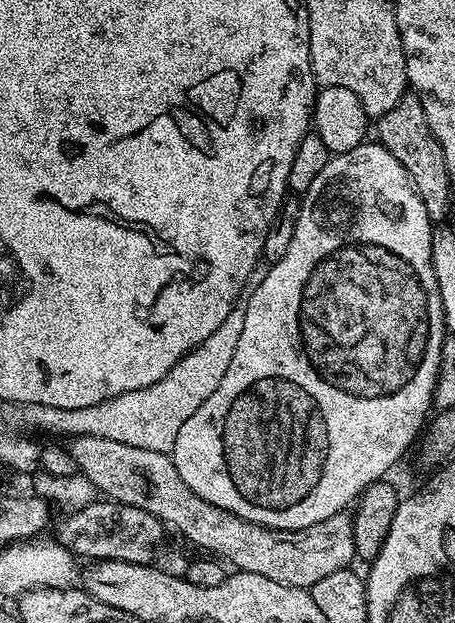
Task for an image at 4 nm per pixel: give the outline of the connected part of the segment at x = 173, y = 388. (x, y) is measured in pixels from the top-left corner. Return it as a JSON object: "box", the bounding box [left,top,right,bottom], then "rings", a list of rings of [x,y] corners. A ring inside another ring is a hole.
{"box":[16,305,244,455],"rings":[[[237,305],[233,307],[230,317],[202,341],[190,353],[183,355],[158,381],[155,387],[134,389],[130,393],[122,393],[110,401],[102,401],[98,405],[90,405],[86,409],[58,409],[50,405],[23,404],[16,415],[16,419],[28,431],[61,431],[67,437],[89,435],[90,437],[104,437],[106,441],[122,441],[122,445],[134,445],[134,449],[154,449],[154,453],[167,455],[174,449],[174,441],[178,437],[178,429],[186,425],[186,417],[218,389],[222,376],[238,346],[242,334],[242,321],[244,308]],[[159,391],[168,391],[165,395],[156,395]]]}

